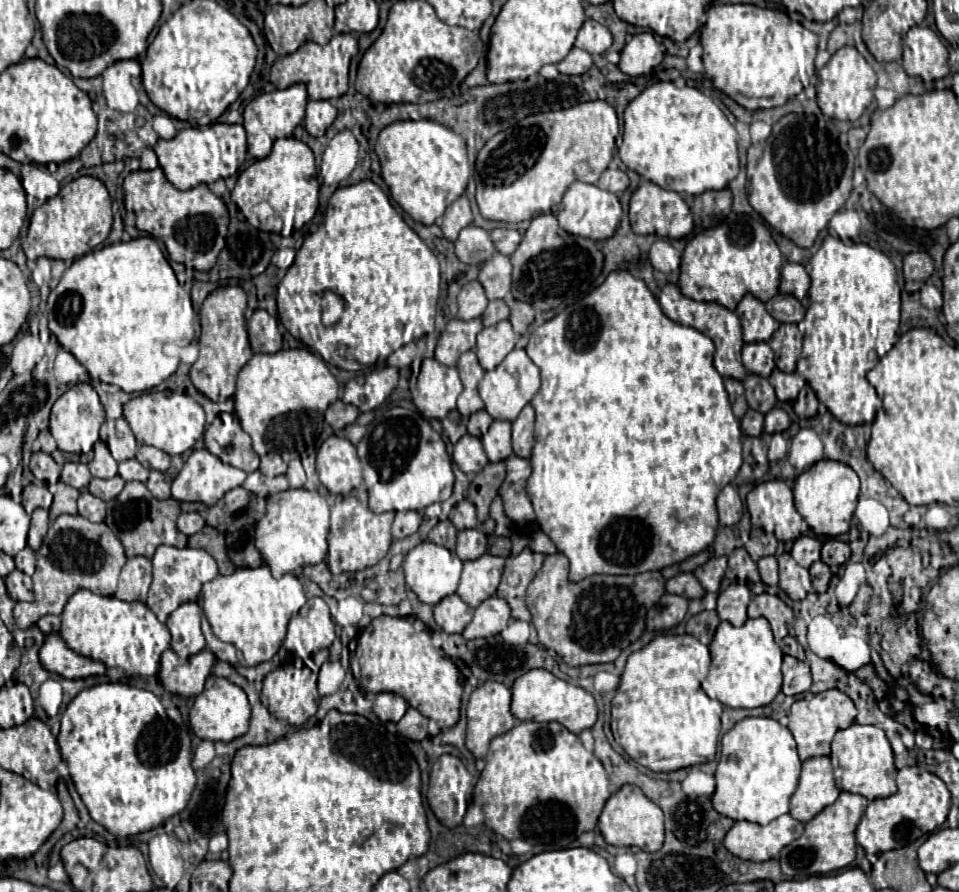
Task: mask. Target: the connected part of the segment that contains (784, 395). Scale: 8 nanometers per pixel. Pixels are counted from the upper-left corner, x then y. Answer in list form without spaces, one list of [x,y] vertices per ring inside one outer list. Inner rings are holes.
[[[774,369],[768,381],[774,387],[778,401],[794,401],[800,389],[806,385],[806,381],[798,373],[784,373],[780,369]]]

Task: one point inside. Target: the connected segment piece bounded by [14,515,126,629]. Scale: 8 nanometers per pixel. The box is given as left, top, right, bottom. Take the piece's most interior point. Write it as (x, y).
(76, 554)

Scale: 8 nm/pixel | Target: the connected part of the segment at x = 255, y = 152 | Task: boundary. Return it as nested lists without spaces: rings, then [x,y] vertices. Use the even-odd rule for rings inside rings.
[[[292,85],[282,91],[262,93],[262,95],[254,97],[244,109],[244,129],[248,135],[248,153],[256,159],[264,159],[270,153],[276,139],[290,137],[292,131],[304,119],[306,103],[308,103],[308,95],[306,95],[304,85]]]

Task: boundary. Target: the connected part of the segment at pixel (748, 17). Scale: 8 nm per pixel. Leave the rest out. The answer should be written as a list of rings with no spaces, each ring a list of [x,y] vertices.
[[[712,5],[708,9],[708,21],[700,28],[700,44],[704,47],[702,63],[706,77],[716,89],[726,93],[746,111],[784,105],[788,99],[796,97],[802,91],[802,81],[813,78],[816,74],[814,61],[818,37],[812,31],[804,29],[800,23],[791,20],[786,13],[776,9],[762,9],[756,5]]]

